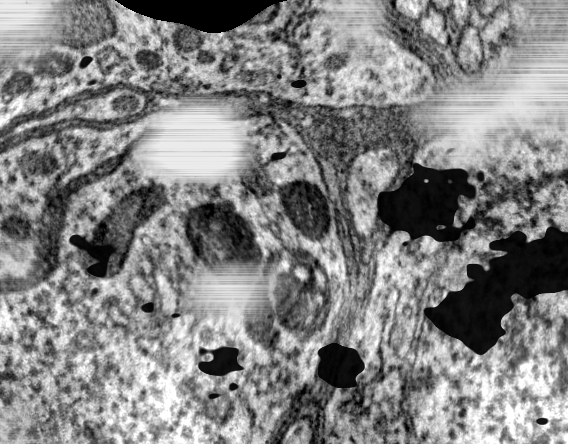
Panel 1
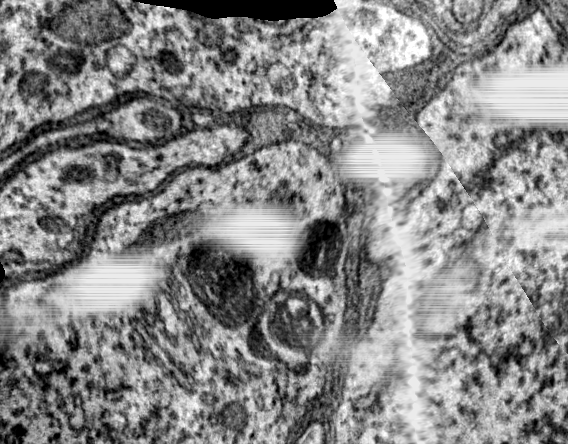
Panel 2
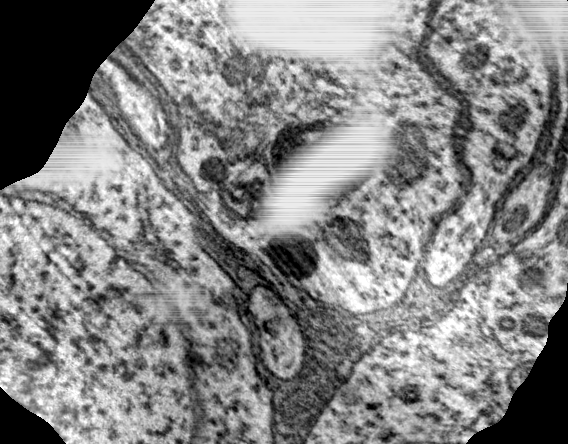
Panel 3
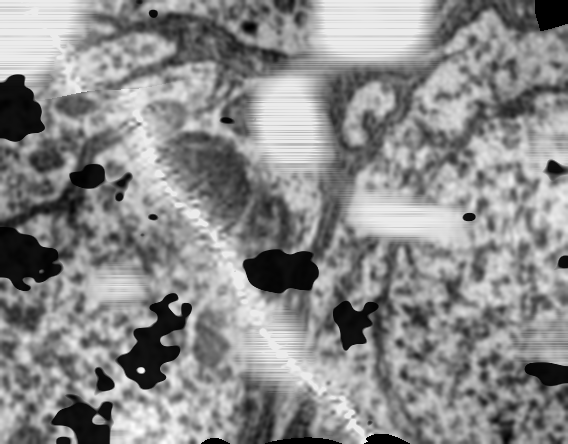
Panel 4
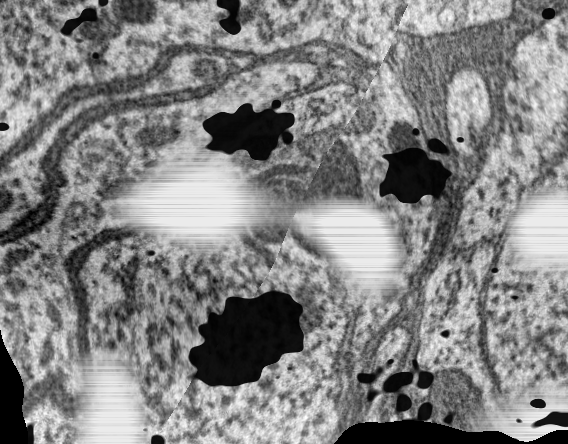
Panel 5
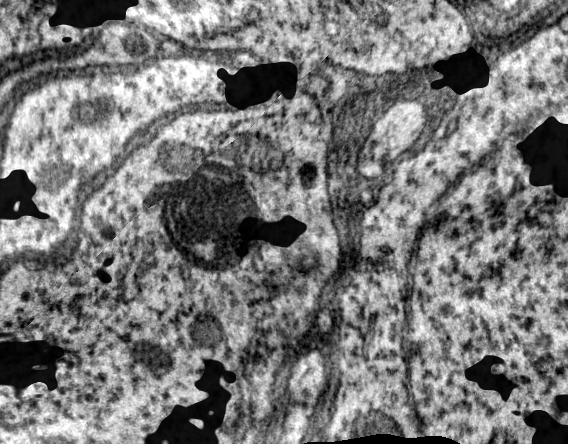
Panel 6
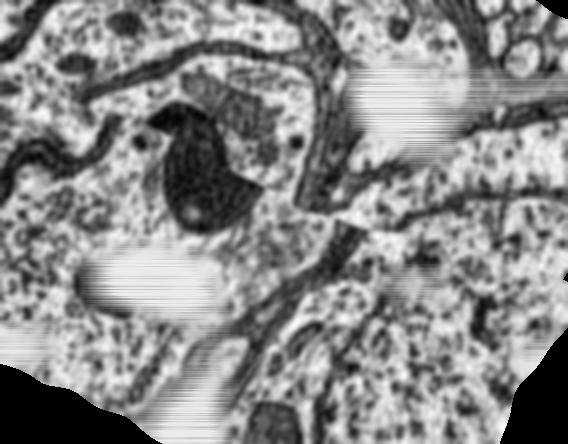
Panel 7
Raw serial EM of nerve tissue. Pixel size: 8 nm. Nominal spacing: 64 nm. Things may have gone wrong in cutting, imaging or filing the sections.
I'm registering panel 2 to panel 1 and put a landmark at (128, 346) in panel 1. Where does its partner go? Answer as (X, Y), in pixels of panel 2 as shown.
(144, 350)

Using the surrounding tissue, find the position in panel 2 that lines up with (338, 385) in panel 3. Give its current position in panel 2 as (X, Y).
(386, 107)

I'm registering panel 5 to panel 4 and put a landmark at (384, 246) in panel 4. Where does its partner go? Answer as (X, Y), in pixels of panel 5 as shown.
(494, 243)

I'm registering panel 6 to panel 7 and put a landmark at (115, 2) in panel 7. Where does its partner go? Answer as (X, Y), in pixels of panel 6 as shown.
(85, 87)

